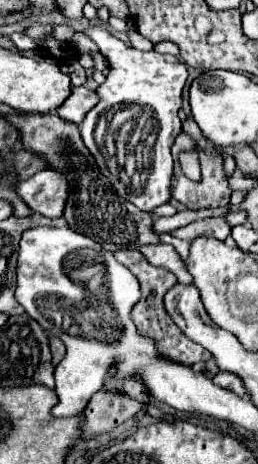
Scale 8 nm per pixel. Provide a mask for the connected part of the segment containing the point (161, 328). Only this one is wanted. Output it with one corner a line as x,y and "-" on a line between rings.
119,250
115,252
115,258
127,266
135,278
139,280
141,284
141,298
139,302
133,306
131,310
131,318
139,330
141,336
149,336
151,340
155,340
155,346
157,346
157,352
165,358
165,360
173,360
173,362
179,362
179,364
187,364
187,366
193,366
201,360
211,360
211,354
207,354
207,350
203,350
203,346
191,342
169,318
169,314
165,312
165,306
163,306
163,296
165,292
177,282
177,278
169,272
169,270
163,270
163,268
155,268
147,262
147,258
139,252
139,250

